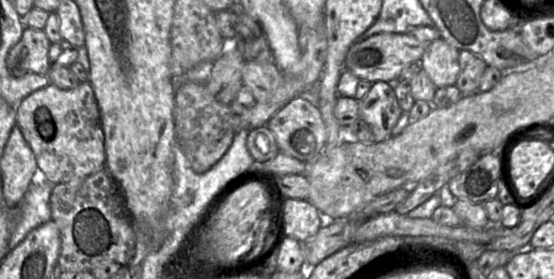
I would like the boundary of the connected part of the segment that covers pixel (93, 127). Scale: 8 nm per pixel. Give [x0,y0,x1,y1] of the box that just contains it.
[16,82,106,185]

